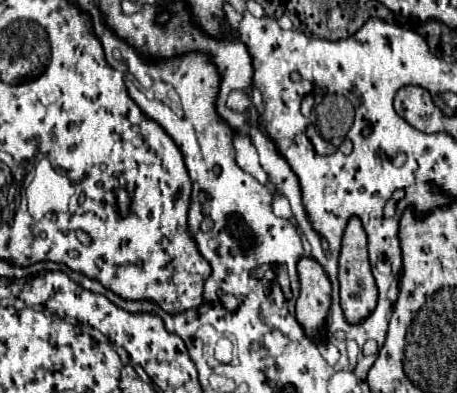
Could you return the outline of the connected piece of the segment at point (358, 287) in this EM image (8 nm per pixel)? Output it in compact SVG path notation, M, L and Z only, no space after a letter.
M352 216L348 220L346 230L344 230L342 254L340 254L340 260L338 260L338 280L340 280L340 304L342 304L346 320L348 322L360 322L376 306L378 290L376 290L376 284L374 284L374 276L370 272L368 250L366 250L366 232L364 232L358 216Z

